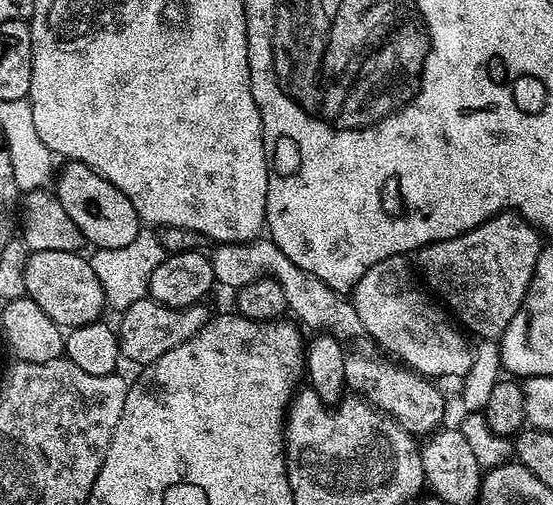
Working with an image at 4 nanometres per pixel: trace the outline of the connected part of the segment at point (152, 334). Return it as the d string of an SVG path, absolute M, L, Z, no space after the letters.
M148 296L143 300L135 300L135 304L131 304L131 308L120 311L121 323L116 323L115 326L122 359L126 363L128 361L138 362L138 367L141 368L159 360L159 356L163 356L163 352L171 352L171 348L191 340L191 336L195 336L203 329L207 321L205 308L201 304L187 308L167 308Z

